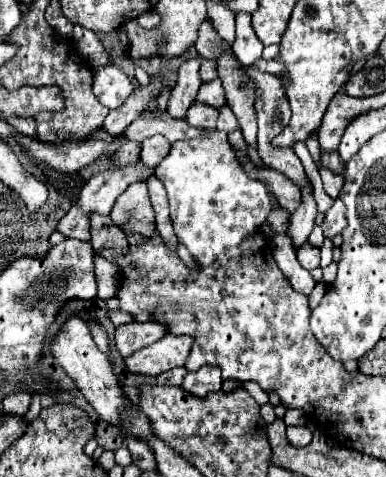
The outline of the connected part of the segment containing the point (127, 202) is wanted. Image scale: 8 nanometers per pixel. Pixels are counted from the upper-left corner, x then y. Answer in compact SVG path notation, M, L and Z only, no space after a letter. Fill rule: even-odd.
M147 183L129 185L129 189L119 197L115 209L111 211L111 219L115 219L123 233L147 233L155 231L155 213L149 203Z

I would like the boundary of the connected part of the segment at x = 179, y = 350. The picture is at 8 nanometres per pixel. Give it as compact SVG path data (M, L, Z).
M167 333L157 343L129 355L125 359L125 367L129 373L135 375L157 377L173 367L181 367L183 361L187 359L187 353L191 351L191 345L193 345L193 337L187 335L173 337Z

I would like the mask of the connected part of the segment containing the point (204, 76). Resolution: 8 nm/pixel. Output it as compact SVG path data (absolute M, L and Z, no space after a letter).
M203 61L203 63L201 63L201 69L199 69L199 75L201 75L201 81L203 81L203 83L217 79L219 75L217 75L217 65L215 65L215 61Z

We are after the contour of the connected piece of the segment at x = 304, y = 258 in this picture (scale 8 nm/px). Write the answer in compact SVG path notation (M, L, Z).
M305 243L305 245L297 251L297 259L299 259L299 263L301 263L305 269L313 271L313 269L319 267L319 249L313 247L311 243Z

